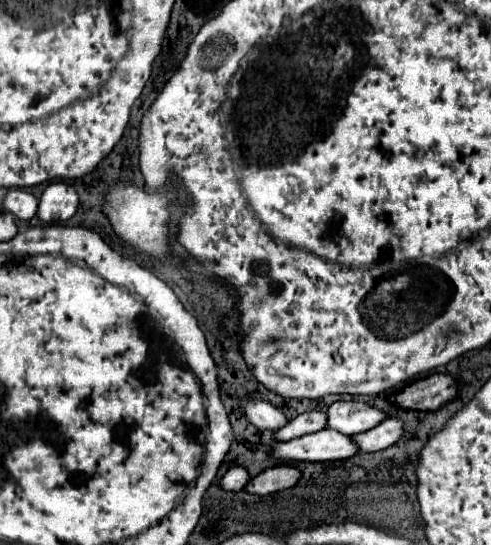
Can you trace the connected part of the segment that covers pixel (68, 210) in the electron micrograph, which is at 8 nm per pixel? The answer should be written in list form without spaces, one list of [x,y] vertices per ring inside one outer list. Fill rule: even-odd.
[[[51,183],[39,201],[37,217],[43,223],[61,223],[75,215],[79,207],[79,195],[77,191],[67,183]]]

